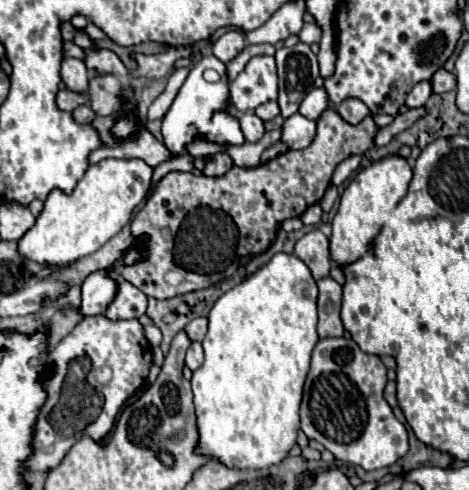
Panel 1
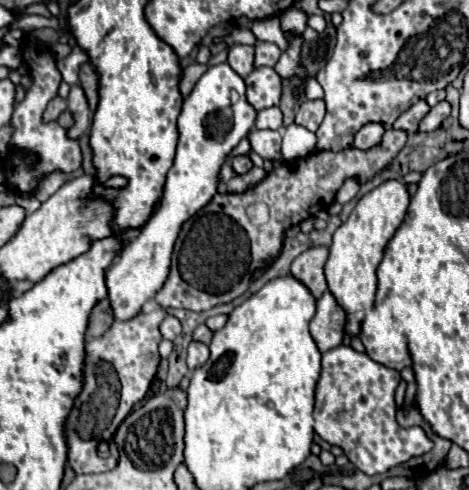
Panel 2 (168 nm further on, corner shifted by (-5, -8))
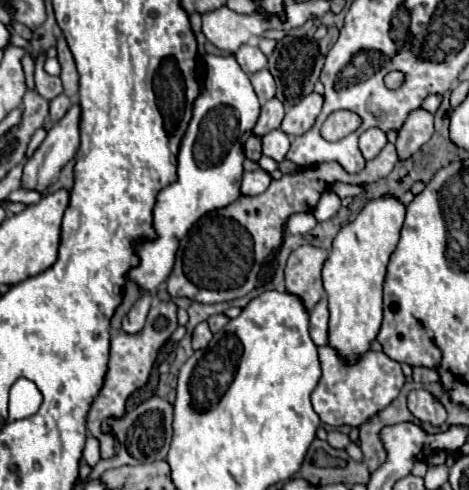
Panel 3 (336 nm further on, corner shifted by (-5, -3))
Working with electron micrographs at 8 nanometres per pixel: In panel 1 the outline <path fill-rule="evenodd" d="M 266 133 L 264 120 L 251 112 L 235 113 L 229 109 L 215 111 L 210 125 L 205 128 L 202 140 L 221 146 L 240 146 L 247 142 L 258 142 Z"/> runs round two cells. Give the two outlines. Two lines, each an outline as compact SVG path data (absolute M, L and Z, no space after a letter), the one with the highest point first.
M222 109L213 113L210 125L205 128L201 138L205 142L214 142L226 147L240 146L246 141L235 112L229 109Z
M251 112L235 113L241 125L241 131L247 142L258 142L266 133L264 129L264 120L261 120L259 116L251 114Z

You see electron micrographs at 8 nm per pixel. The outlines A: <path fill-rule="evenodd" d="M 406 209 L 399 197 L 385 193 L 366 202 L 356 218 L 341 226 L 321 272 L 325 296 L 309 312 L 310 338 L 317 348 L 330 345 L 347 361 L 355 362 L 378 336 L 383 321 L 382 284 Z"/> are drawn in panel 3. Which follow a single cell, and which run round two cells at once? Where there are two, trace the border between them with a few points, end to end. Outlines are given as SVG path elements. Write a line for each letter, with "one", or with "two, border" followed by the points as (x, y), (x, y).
A: two, border (326, 295), (328, 320), (328, 344)

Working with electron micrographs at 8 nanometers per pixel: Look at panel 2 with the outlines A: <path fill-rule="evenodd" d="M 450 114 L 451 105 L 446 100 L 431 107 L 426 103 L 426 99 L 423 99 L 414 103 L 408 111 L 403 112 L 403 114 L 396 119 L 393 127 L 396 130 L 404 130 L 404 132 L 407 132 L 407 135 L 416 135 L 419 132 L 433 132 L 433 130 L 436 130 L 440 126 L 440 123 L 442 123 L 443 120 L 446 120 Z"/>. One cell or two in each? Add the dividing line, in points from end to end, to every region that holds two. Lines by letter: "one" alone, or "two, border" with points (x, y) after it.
A: two, border (431, 107), (419, 122), (419, 131)

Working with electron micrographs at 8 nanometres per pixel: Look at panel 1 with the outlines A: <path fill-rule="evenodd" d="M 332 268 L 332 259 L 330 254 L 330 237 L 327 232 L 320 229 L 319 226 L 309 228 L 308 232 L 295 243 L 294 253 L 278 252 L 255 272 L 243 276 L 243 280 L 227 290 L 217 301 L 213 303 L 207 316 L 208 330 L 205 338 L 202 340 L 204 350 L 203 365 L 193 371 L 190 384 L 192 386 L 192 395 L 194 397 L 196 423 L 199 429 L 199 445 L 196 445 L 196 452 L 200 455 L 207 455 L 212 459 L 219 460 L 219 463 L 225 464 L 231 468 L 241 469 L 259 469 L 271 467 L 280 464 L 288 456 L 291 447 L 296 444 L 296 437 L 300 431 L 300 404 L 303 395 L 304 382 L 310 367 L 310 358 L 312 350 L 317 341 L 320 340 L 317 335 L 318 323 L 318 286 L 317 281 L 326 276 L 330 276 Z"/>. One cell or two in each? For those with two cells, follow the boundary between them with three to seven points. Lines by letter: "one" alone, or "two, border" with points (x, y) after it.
A: two, border (294, 252), (307, 266), (316, 281)

